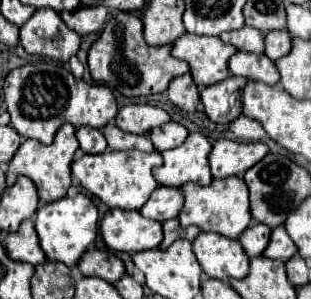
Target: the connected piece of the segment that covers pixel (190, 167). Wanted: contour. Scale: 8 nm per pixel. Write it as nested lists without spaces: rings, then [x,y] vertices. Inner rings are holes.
[[[190,133],[180,147],[162,153],[164,163],[152,169],[154,179],[160,185],[172,187],[182,187],[188,181],[194,181],[198,185],[210,185],[212,183],[212,173],[208,167],[210,149],[212,143],[206,135]]]

